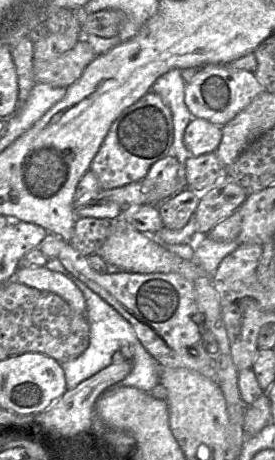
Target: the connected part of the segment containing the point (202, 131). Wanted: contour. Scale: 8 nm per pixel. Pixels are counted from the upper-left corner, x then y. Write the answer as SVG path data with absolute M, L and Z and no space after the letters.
M193 117L183 137L190 154L199 156L215 152L222 139L222 127L206 119Z

